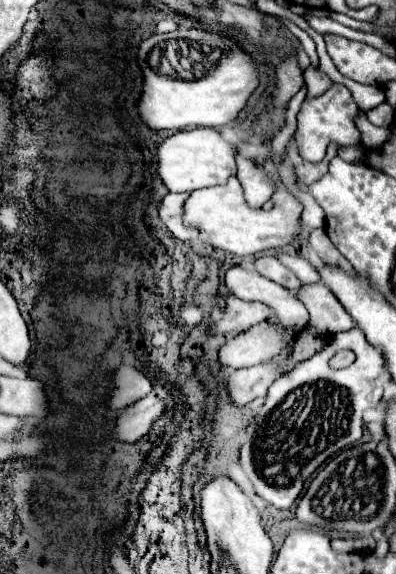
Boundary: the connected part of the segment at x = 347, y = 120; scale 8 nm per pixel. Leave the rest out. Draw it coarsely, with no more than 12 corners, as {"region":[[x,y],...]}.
{"region":[[332,84],[302,104],[298,126],[320,132],[320,146],[358,146],[352,92]]}

